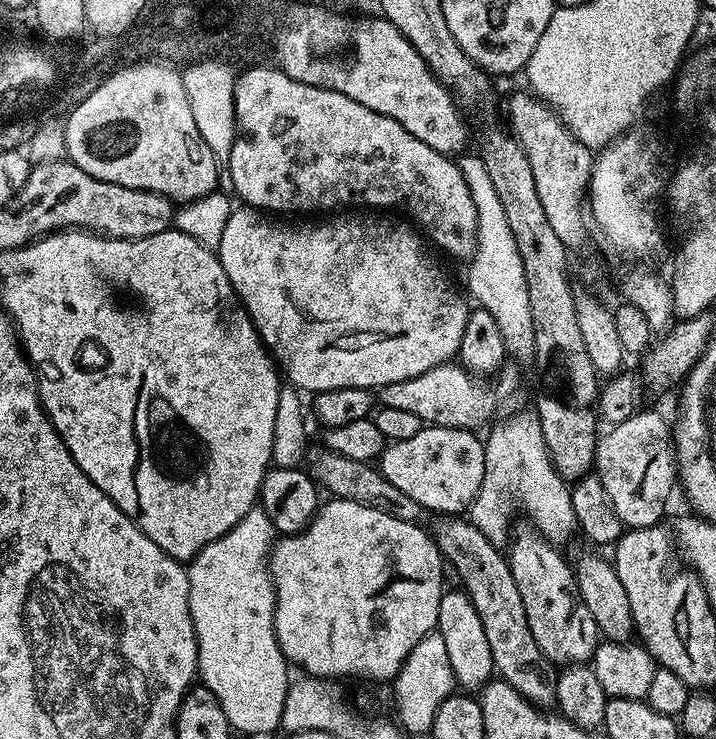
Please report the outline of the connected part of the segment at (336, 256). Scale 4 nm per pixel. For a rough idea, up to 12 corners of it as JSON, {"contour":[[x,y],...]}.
{"contour":[[230,214],[218,249],[287,383],[449,363],[470,304],[380,214]]}

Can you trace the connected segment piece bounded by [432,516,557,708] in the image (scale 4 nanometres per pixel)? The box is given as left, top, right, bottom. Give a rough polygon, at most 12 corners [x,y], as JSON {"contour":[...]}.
{"contour":[[469,519],[433,540],[474,602],[499,677],[537,707],[556,677],[503,551]]}

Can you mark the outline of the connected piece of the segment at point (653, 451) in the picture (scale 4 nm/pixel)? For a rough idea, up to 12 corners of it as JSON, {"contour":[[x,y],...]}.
{"contour":[[637,410],[596,441],[625,529],[661,523],[678,484],[672,428]]}

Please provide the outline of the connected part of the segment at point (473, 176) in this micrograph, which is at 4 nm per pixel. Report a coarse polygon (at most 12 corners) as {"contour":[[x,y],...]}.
{"contour":[[479,155],[458,163],[474,210],[471,299],[505,349],[534,349],[518,242]]}

